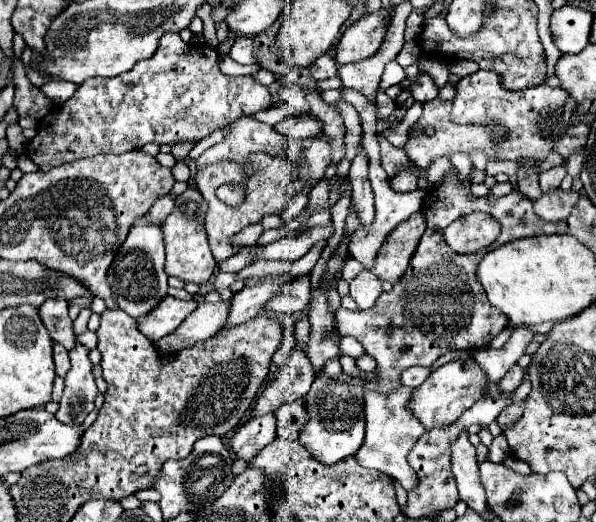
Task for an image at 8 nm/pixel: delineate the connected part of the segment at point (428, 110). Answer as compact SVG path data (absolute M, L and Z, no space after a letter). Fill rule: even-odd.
M436 97L430 102L423 105L423 112L416 126L422 128L422 134L418 136L410 136L408 144L404 146L408 158L418 166L418 168L428 168L432 164L432 160L436 160L438 156L448 156L450 152L466 152L470 154L474 148L482 148L488 154L488 160L496 160L492 148L494 148L494 140L492 136L498 134L496 126L460 126L460 124L452 124L450 122L450 112L452 109L452 101L444 100Z

